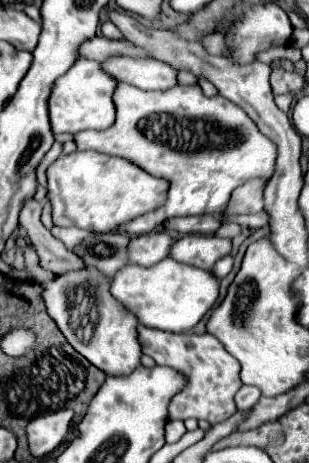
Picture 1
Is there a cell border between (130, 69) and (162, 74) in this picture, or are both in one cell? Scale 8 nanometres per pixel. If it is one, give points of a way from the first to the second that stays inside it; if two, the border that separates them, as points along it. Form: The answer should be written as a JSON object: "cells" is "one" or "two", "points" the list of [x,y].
{"cells":"one","points":[[146,72]]}

